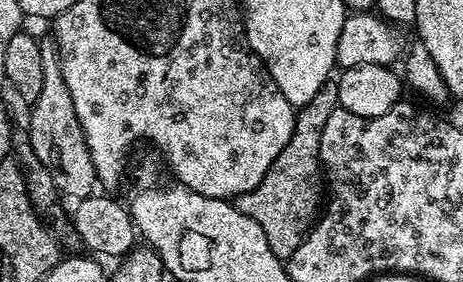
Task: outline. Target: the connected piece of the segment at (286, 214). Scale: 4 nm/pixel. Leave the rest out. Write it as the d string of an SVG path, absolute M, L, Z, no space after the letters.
M332 81L325 83L312 101L297 112L292 137L289 138L287 145L284 145L280 157L272 161L268 173L264 173L264 181L260 181L256 189L237 196L236 206L240 213L252 217L252 221L256 221L260 229L264 229L264 237L268 237L268 245L273 251L281 252L282 247L291 246L286 235L292 234L294 227L301 225L302 219L298 215L304 214L306 207L314 207L318 203L318 183L320 187L324 179L318 161L320 138L329 114L338 107L338 99L337 84Z

